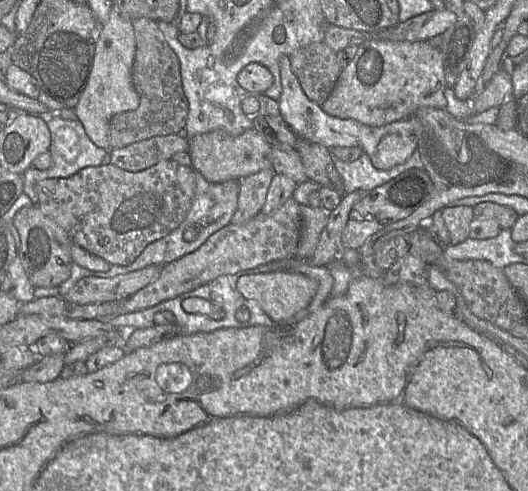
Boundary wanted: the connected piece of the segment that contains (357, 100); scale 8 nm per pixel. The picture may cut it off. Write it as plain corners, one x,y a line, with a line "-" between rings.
368,39
358,46
354,58
341,70
334,89
321,107
330,116
354,119
371,127
380,127
414,117
415,112
422,107
446,110
445,88
446,82
440,51
427,41
394,42

